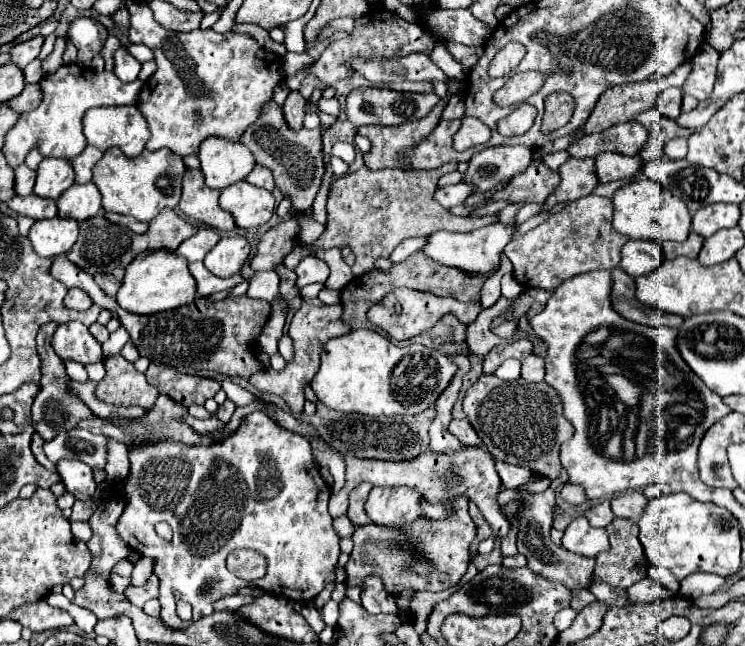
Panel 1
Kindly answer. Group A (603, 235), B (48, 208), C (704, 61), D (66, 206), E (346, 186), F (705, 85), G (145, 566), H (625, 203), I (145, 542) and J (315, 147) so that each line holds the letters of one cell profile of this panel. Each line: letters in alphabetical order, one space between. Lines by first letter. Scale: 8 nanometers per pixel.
A
B
C F
D
E
G
H
I
J

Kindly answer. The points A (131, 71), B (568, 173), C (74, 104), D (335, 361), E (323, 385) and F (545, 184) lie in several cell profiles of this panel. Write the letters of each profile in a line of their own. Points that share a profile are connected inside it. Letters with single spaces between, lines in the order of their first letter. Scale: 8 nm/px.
A
B
C
D E
F

